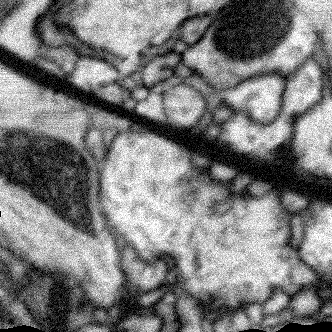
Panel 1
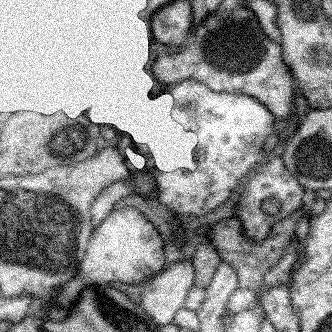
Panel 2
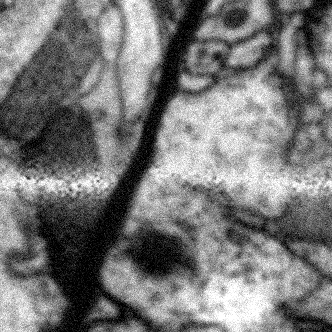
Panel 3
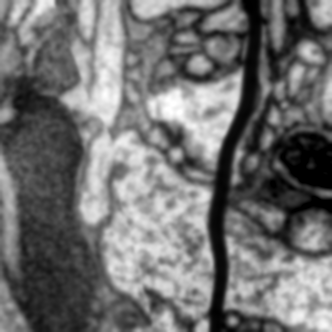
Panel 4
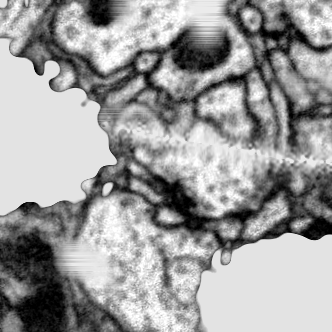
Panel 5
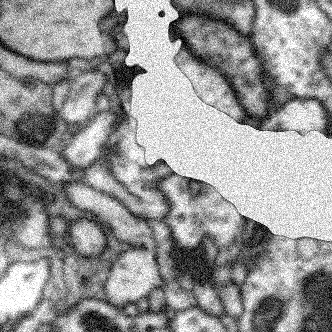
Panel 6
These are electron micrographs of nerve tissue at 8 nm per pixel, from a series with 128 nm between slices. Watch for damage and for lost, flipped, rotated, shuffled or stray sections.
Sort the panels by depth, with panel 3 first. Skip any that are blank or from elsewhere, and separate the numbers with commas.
3, 4, 5, 1, 2, 6

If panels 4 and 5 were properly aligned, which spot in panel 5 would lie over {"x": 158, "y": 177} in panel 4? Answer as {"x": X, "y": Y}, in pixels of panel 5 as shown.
{"x": 152, "y": 220}

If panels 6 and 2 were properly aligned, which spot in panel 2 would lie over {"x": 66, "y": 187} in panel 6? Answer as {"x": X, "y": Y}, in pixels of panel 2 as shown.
{"x": 98, "y": 202}

